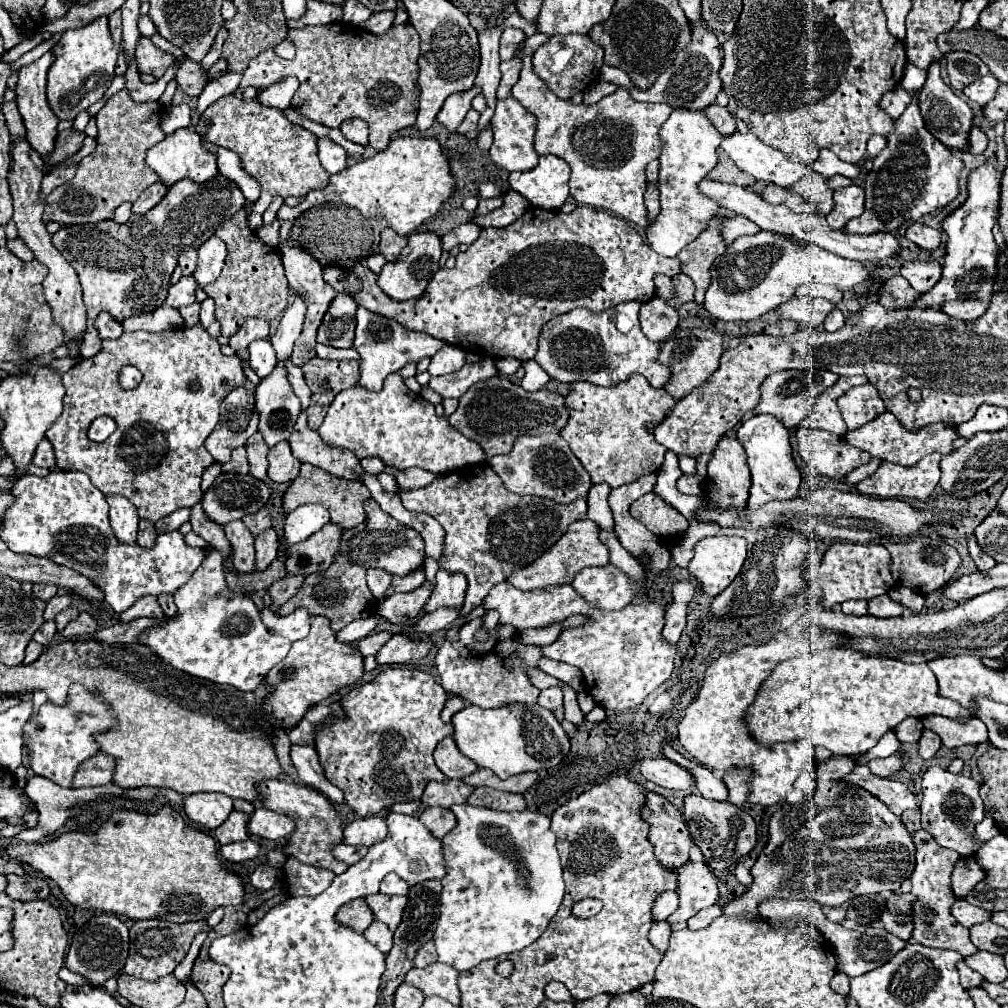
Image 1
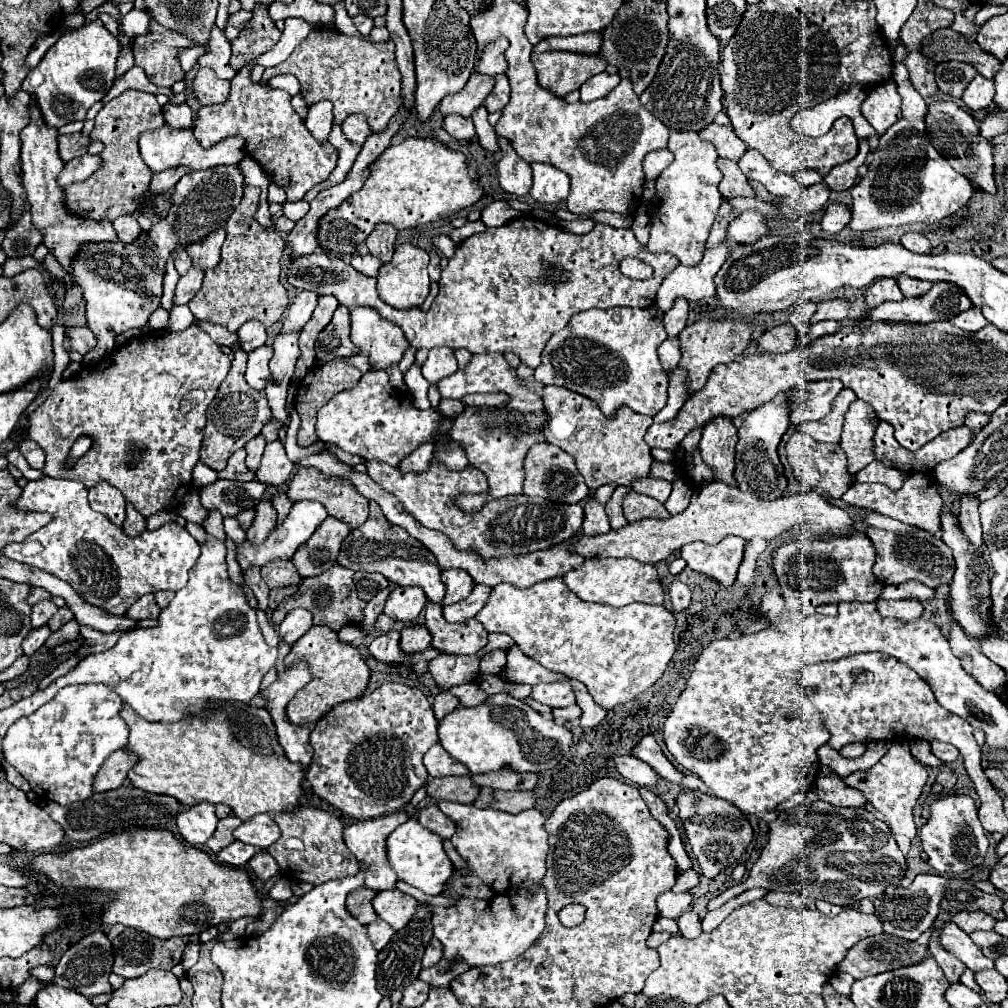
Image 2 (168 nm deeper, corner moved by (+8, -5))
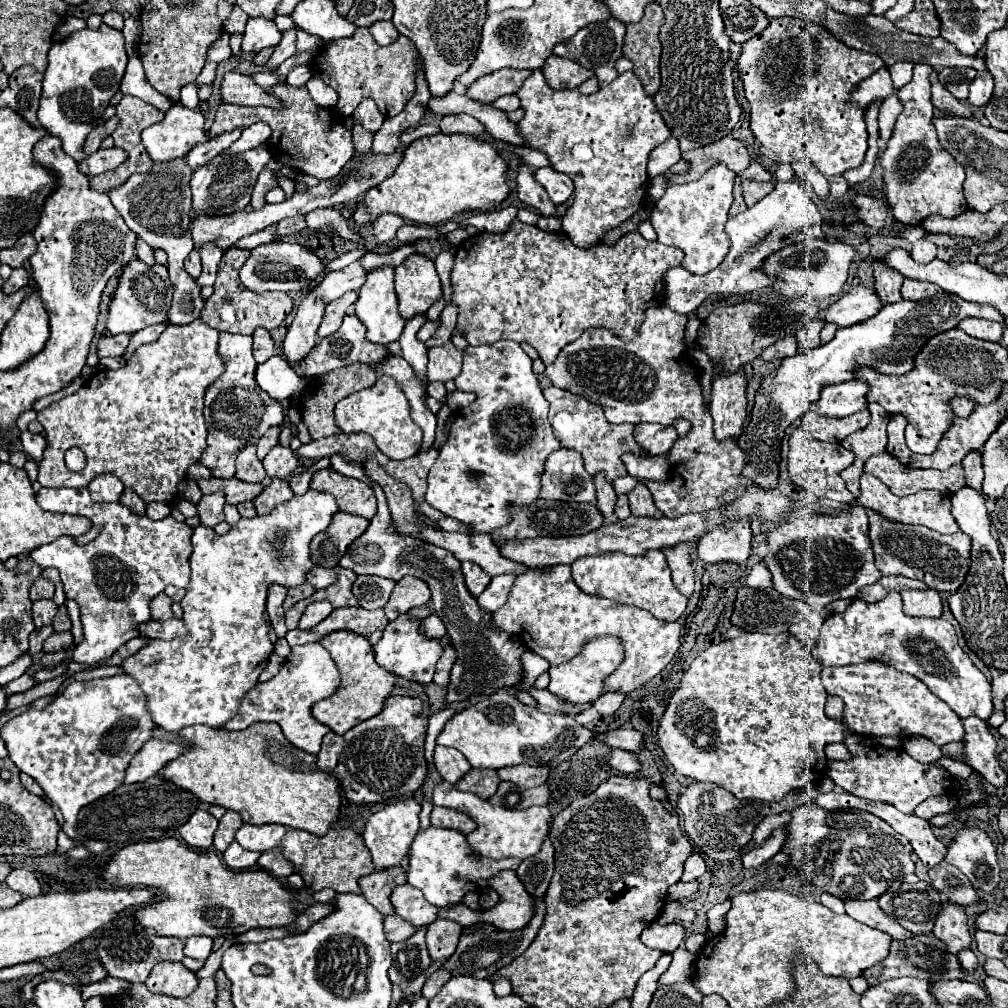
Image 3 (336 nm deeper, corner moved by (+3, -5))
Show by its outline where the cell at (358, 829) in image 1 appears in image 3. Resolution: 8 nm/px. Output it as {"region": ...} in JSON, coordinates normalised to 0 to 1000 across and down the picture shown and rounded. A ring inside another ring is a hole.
{"region":[[[403,792],[403,794],[391,796],[387,800],[381,800],[377,806],[373,806],[373,808],[367,810],[367,813],[361,819],[359,833],[361,833],[361,839],[367,843],[369,857],[371,857],[371,861],[375,865],[397,859],[399,851],[405,845],[405,837],[407,837],[409,829],[413,829],[413,825],[417,821],[415,808],[417,808],[417,798],[411,796],[409,792]]]}

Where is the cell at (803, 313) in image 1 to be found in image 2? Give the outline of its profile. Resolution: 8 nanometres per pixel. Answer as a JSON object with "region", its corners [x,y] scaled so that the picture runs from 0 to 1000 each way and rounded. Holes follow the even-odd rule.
{"region":[[[838,296],[818,298],[818,300],[811,302],[811,310],[807,313],[807,319],[814,319],[814,317],[836,319],[836,317],[840,317],[840,312],[842,312],[842,300]]]}

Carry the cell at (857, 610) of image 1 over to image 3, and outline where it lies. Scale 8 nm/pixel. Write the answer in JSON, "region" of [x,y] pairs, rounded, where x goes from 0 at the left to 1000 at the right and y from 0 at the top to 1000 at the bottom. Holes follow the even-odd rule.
{"region":[[[883,587],[877,595],[867,599],[849,593],[835,609],[823,609],[817,615],[812,637],[804,647],[812,657],[815,657],[815,661],[839,661],[875,655],[915,675],[954,712],[970,710],[980,714],[986,706],[984,679],[950,641],[946,621],[935,613],[899,611],[895,607],[891,587]]]}

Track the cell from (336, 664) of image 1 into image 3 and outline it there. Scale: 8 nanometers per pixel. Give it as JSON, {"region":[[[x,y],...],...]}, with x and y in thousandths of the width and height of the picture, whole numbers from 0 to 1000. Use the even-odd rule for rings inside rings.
{"region":[[[335,625],[335,627],[327,627],[327,631],[321,631],[317,635],[317,639],[327,647],[329,655],[333,655],[333,661],[337,667],[337,681],[329,690],[325,690],[310,700],[310,710],[315,716],[321,716],[329,726],[343,728],[349,720],[353,720],[377,706],[381,692],[387,690],[387,685],[393,679],[393,671],[373,659],[371,645],[367,641],[365,633],[361,633],[357,629],[351,629],[345,625]]]}

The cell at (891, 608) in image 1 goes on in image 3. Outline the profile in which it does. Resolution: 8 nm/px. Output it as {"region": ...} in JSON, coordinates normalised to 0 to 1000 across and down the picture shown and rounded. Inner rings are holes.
{"region":[[[895,585],[895,603],[899,611],[927,611],[935,609],[935,595],[929,585]]]}

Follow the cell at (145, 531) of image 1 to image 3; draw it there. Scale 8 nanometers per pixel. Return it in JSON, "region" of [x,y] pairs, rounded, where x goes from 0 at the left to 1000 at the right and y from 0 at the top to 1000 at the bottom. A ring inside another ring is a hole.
{"region":[[[123,486],[123,490],[121,490],[121,494],[119,494],[119,500],[121,502],[125,502],[125,504],[129,504],[135,512],[145,512],[145,500],[139,496],[139,492],[135,492],[131,486]]]}

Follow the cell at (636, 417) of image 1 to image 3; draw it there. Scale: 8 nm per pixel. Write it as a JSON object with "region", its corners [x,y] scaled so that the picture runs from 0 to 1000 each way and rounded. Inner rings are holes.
{"region":[[[552,383],[542,385],[540,387],[540,395],[546,399],[546,413],[544,413],[544,417],[548,421],[550,433],[556,437],[558,442],[577,450],[579,464],[581,464],[581,468],[585,468],[585,472],[591,472],[593,468],[599,468],[599,474],[603,478],[607,478],[607,476],[611,476],[615,472],[623,472],[621,462],[617,458],[619,450],[645,454],[645,450],[639,448],[639,444],[629,435],[629,429],[631,429],[633,421],[607,423],[599,415],[599,409],[597,409],[597,405],[593,401],[587,401],[581,395],[573,393],[573,391],[567,391],[567,389],[552,385]]]}

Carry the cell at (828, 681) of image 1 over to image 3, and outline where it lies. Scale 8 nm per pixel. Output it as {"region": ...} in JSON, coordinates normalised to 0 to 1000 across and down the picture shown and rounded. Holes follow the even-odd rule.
{"region":[[[855,657],[817,663],[813,671],[821,690],[835,692],[837,718],[843,722],[843,726],[855,732],[917,730],[929,740],[937,740],[944,734],[956,734],[956,718],[952,710],[948,710],[929,688],[921,685],[917,677],[905,669],[893,667],[877,657]]]}

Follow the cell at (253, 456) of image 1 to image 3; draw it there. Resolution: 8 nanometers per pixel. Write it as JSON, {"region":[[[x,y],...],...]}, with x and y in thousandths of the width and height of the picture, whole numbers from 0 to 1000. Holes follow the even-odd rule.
{"region":[[[272,423],[272,425],[268,425],[258,437],[256,437],[256,440],[254,440],[254,444],[256,444],[256,454],[260,456],[264,450],[266,450],[266,446],[270,444],[270,442],[274,442],[276,440],[276,429],[278,425],[276,423]]]}

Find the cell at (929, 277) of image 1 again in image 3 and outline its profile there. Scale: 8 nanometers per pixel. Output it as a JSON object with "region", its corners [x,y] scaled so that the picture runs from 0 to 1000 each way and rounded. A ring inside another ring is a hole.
{"region":[[[899,276],[897,282],[895,282],[895,296],[901,296],[901,298],[923,296],[929,290],[931,290],[931,286],[927,282],[921,282],[921,280],[911,280],[911,278]]]}

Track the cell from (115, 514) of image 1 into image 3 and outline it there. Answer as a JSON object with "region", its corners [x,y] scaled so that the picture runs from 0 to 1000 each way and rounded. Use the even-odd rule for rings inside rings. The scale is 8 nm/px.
{"region":[[[99,470],[89,478],[87,486],[89,486],[89,494],[93,498],[107,500],[107,498],[119,496],[119,492],[123,488],[123,480],[113,470]]]}

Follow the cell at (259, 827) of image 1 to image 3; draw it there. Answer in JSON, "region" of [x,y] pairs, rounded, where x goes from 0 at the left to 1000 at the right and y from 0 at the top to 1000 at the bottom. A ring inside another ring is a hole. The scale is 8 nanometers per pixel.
{"region":[[[240,817],[240,821],[234,825],[234,835],[244,843],[262,845],[262,843],[274,841],[282,825],[284,825],[284,819],[280,817],[260,817],[260,819]]]}

